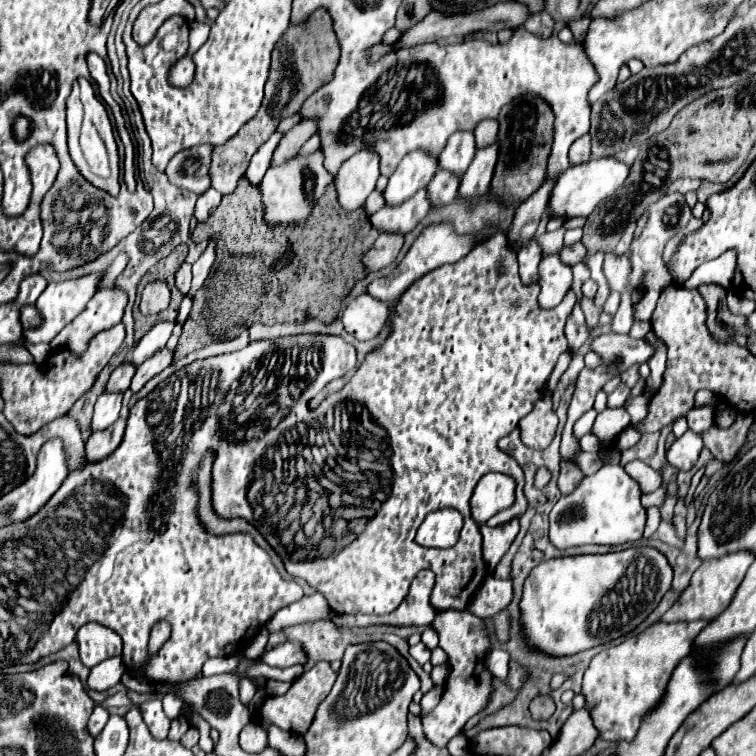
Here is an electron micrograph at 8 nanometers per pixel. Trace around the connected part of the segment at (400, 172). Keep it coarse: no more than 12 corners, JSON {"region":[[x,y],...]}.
{"region":[[408,153],[390,175],[386,205],[396,207],[430,183],[438,159]]}

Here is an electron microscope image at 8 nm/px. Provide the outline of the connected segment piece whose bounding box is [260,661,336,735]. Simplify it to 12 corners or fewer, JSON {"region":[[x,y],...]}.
{"region":[[326,661],[302,673],[284,695],[266,697],[264,725],[308,731],[336,671]]}

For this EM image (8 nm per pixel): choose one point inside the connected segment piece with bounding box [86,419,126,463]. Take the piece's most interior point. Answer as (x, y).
(101, 444)

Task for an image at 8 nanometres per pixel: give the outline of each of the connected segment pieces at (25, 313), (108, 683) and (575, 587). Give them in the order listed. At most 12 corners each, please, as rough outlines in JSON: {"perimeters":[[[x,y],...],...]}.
{"perimeters":[[[35,305],[20,309],[22,327],[38,327],[42,318]],[[122,657],[90,669],[88,687],[96,691],[120,683]],[[652,547],[542,561],[524,643],[554,657],[608,643],[600,595],[636,591],[640,625],[670,589]]]}

